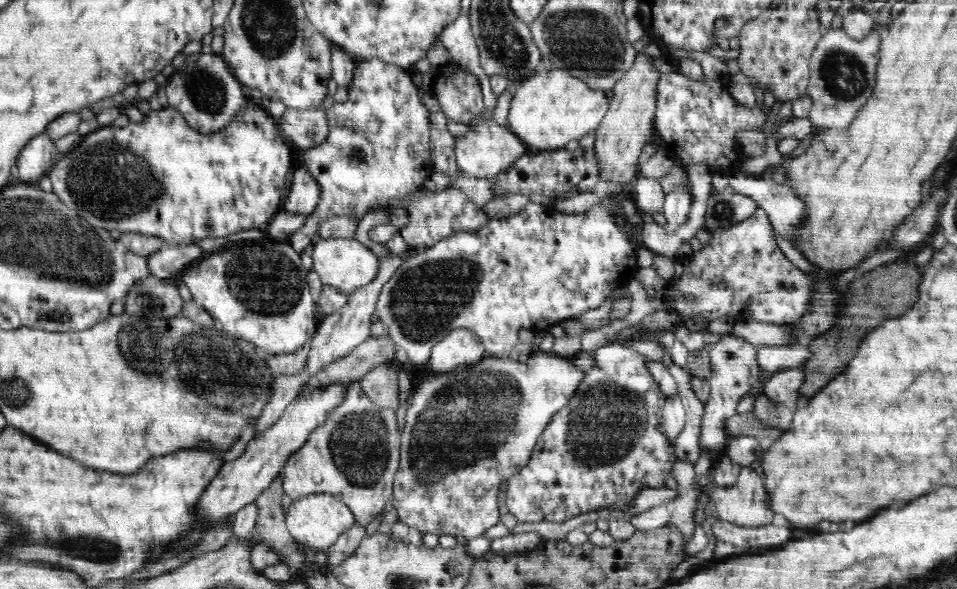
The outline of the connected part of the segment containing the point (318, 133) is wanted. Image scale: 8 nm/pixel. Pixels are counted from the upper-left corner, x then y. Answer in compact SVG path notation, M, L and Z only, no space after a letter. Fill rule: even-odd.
M288 108L279 121L280 130L284 139L293 142L296 148L308 150L318 144L324 144L328 138L328 117L322 109L310 108L308 110L297 110L296 108Z

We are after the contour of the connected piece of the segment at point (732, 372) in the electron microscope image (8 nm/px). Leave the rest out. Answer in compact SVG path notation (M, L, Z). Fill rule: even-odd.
M728 334L717 339L709 351L711 391L709 399L705 402L705 412L702 416L700 452L712 455L714 464L726 454L727 440L730 436L724 432L725 420L736 414L740 398L748 394L750 388L759 380L761 370L760 365L756 362L757 349L746 339Z

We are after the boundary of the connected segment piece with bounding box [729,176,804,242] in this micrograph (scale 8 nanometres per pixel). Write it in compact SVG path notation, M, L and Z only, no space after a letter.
M734 176L730 184L738 194L751 199L767 212L773 229L790 242L792 228L798 226L804 216L803 200L797 196L790 184L776 184L770 179Z

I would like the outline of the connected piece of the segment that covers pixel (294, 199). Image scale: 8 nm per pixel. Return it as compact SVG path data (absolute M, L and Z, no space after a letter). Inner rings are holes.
M300 167L292 174L292 186L283 198L283 210L290 214L309 215L318 204L320 187L308 170Z

